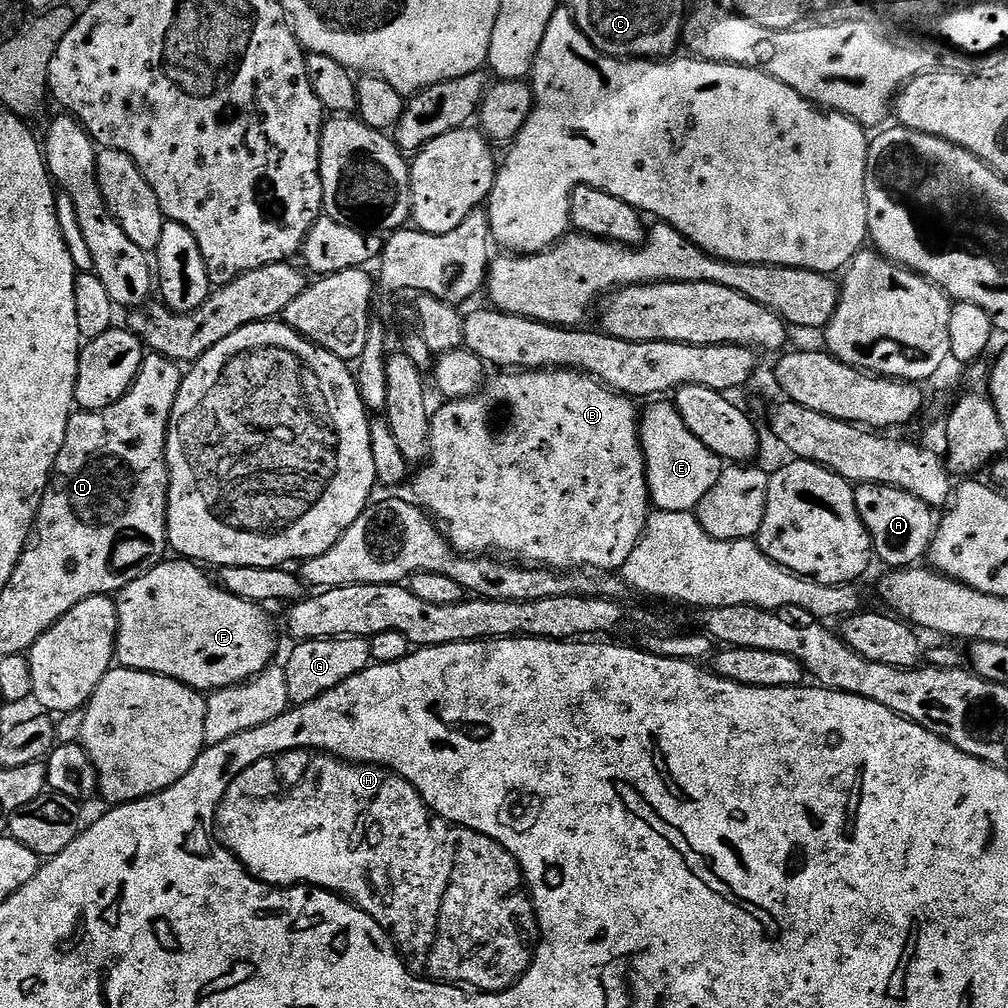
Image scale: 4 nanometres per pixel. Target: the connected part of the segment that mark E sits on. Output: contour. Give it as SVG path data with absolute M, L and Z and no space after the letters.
M652 402L640 416L640 445L644 451L648 495L651 503L662 512L692 512L706 498L706 490L718 482L724 472L725 461L714 454L686 426L675 403Z

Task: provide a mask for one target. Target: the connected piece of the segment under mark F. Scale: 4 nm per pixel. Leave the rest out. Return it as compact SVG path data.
M183 558L171 559L165 559L146 574L134 578L134 582L115 597L118 614L115 663L121 668L169 676L201 694L252 680L259 672L264 672L276 656L276 628L268 617L269 609L246 598L238 598L238 594L230 594L230 590L223 588L213 577L211 580L199 563Z

